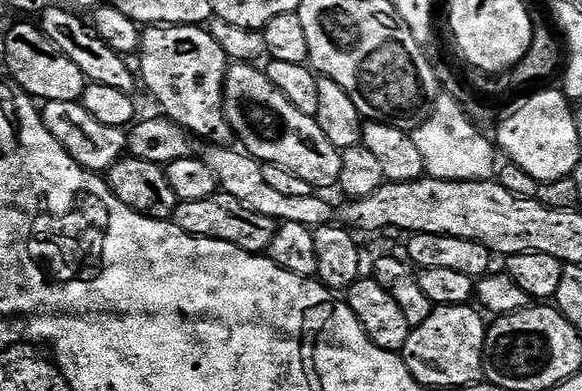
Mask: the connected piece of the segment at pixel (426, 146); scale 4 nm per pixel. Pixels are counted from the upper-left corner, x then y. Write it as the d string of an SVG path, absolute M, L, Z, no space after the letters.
M448 92L440 96L441 99L438 97L434 101L433 112L426 122L412 131L415 148L423 158L425 174L431 178L456 182L484 182L492 179L495 174L494 143L478 130L477 125L465 115L463 108Z

